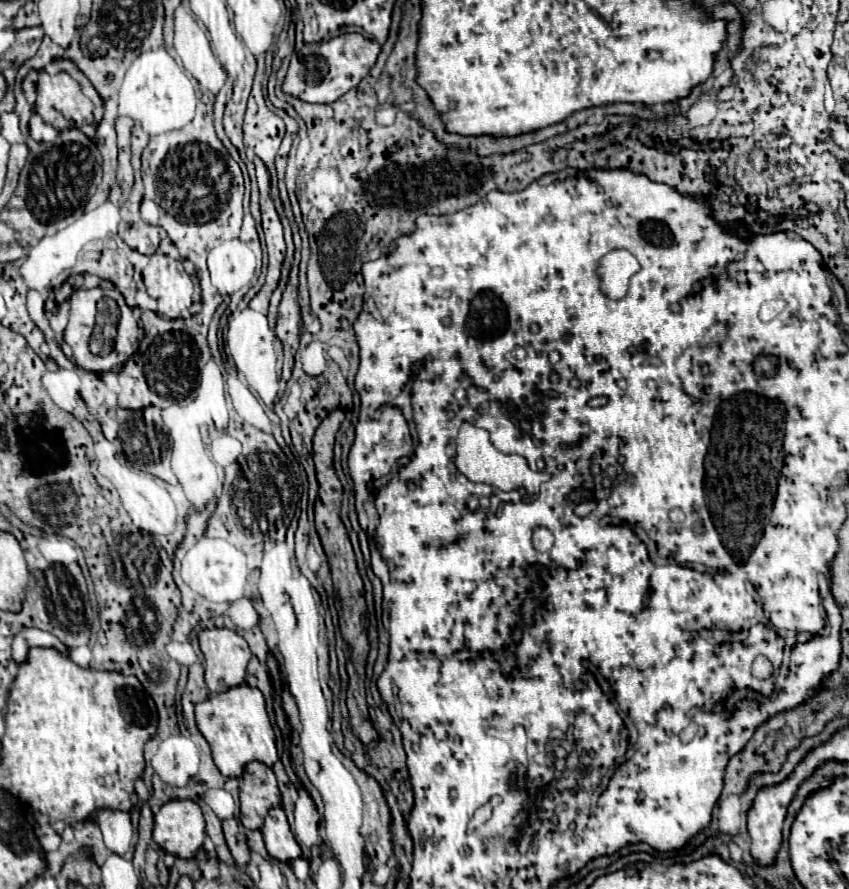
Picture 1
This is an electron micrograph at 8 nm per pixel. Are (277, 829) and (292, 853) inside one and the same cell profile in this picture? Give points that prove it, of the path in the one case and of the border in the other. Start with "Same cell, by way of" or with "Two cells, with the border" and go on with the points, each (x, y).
Same cell, by way of (282, 841)

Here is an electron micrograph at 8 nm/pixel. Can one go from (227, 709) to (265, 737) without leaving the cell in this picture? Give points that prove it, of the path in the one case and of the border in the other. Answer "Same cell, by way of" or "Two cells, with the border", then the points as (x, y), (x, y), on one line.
Same cell, by way of (264, 734)

